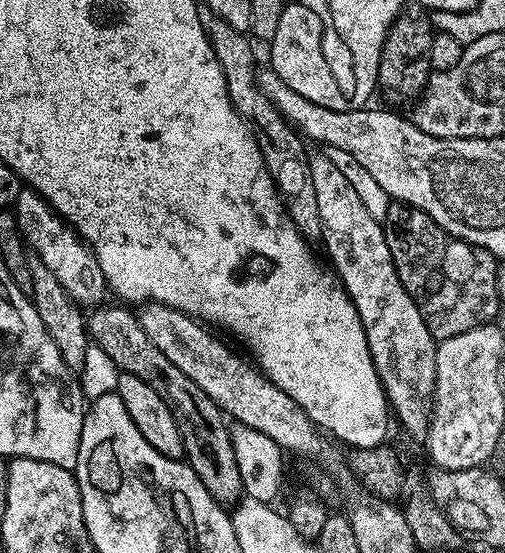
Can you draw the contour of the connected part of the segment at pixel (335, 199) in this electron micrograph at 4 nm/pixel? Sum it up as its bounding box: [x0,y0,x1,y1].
[308,153,422,367]

